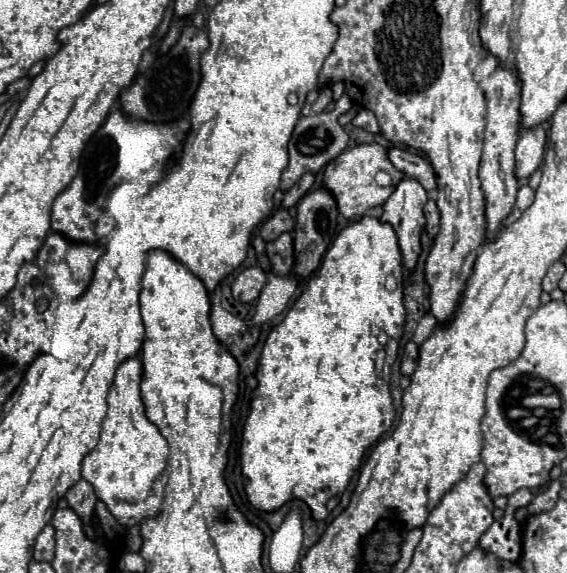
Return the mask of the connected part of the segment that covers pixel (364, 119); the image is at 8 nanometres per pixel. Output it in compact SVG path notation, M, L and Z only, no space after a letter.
M363 108L363 110L353 118L353 124L355 124L355 126L361 126L361 128L365 128L365 130L369 130L369 132L375 132L375 134L379 132L375 114L373 114L371 110L367 110L367 108Z

